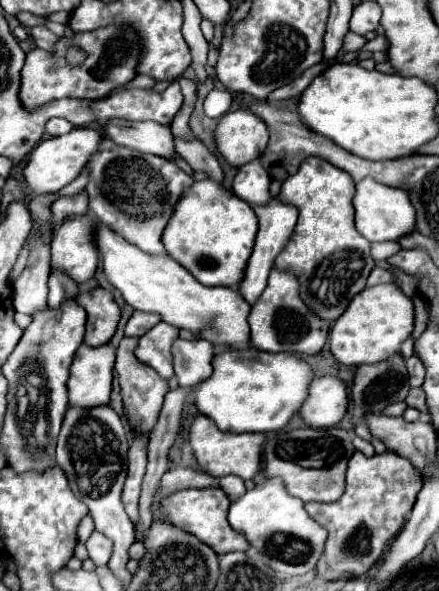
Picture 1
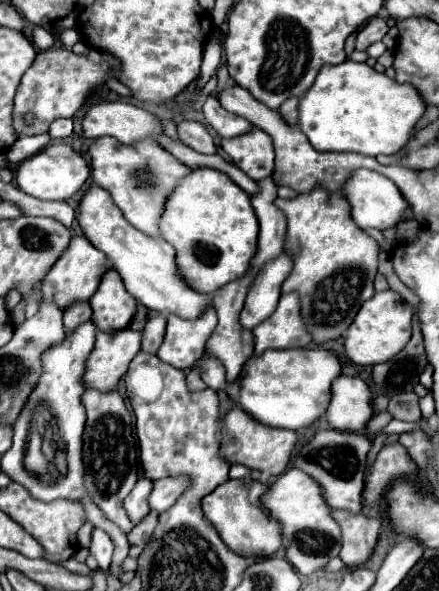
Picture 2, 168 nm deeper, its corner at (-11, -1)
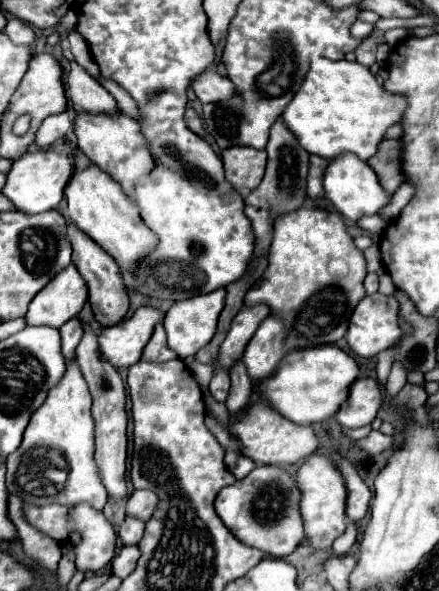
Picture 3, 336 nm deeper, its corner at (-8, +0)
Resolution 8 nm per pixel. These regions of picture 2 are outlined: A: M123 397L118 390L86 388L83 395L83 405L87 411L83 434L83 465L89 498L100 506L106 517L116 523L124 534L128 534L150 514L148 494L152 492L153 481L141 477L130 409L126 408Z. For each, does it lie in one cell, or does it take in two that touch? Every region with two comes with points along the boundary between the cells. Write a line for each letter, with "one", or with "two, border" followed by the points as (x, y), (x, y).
A: two, border (140, 475), (135, 485), (122, 501), (123, 509), (134, 525)

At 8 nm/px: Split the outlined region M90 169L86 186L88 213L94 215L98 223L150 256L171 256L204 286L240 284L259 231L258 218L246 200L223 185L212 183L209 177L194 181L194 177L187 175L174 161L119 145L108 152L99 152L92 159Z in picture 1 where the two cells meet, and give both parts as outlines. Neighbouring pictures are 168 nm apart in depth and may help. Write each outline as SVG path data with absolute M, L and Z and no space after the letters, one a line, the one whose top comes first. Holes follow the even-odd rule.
M115 145L112 150L99 152L90 164L89 183L86 186L88 194L88 213L94 215L98 223L104 224L126 242L150 254L150 256L168 255L162 242L163 231L173 211L184 192L191 188L194 177L185 173L176 162L165 160L152 154L144 154L124 146Z
M206 177L194 181L181 196L162 242L168 255L204 286L236 287L244 277L258 231L258 218L249 203Z

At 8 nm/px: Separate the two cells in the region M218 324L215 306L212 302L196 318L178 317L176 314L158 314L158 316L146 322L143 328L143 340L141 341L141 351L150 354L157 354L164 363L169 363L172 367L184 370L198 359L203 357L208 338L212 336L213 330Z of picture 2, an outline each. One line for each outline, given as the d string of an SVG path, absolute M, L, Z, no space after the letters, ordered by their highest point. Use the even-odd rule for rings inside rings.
M212 302L196 318L178 317L167 314L164 342L158 348L157 356L172 367L184 370L203 357L208 338L218 324L215 306Z
M161 313L146 322L143 328L141 351L157 354L158 348L161 347L162 342L164 342L166 326L167 316Z

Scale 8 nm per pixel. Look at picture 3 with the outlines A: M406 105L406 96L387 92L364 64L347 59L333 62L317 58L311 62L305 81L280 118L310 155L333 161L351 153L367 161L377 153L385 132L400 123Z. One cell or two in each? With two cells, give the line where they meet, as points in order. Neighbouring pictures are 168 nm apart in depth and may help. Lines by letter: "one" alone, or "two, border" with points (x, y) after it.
A: one

